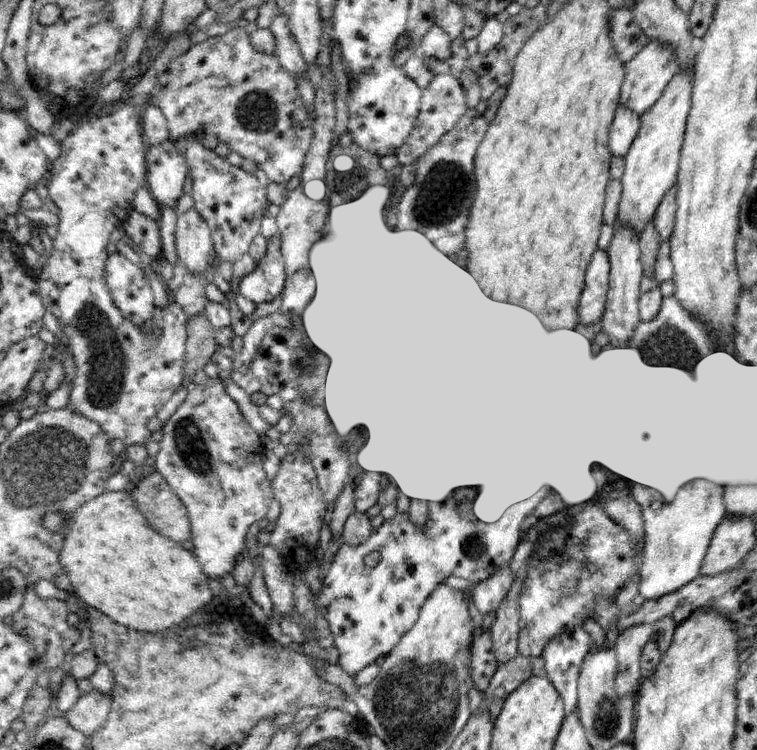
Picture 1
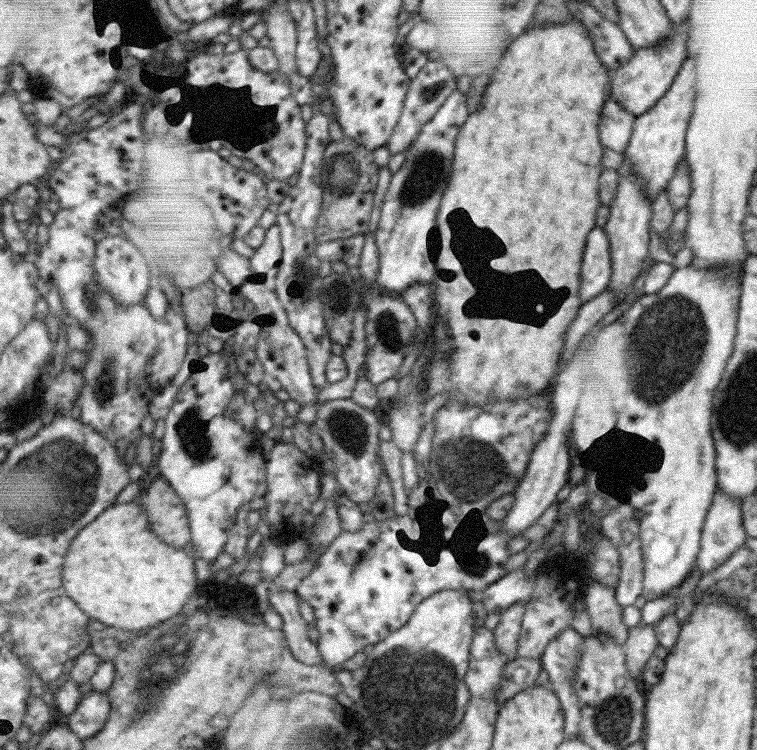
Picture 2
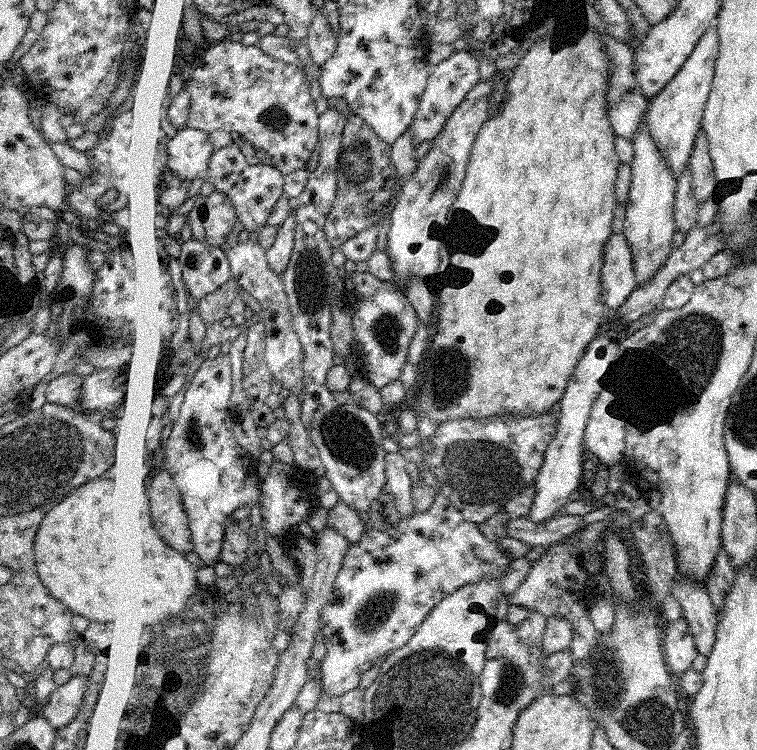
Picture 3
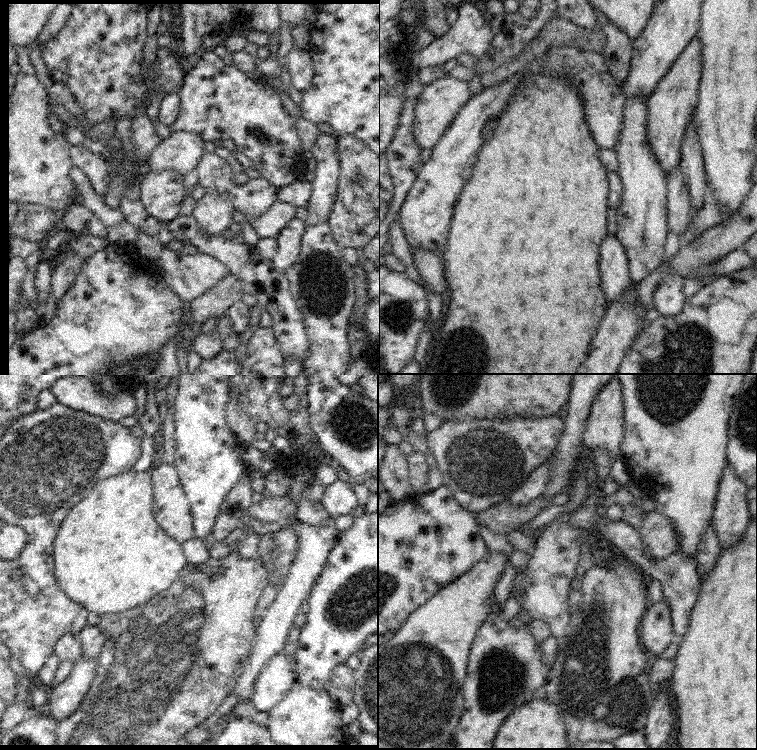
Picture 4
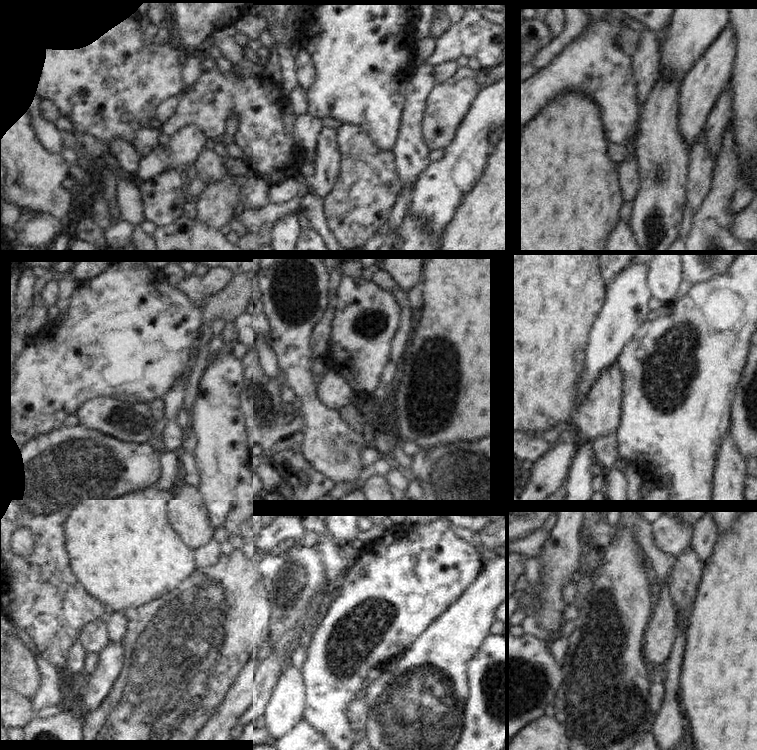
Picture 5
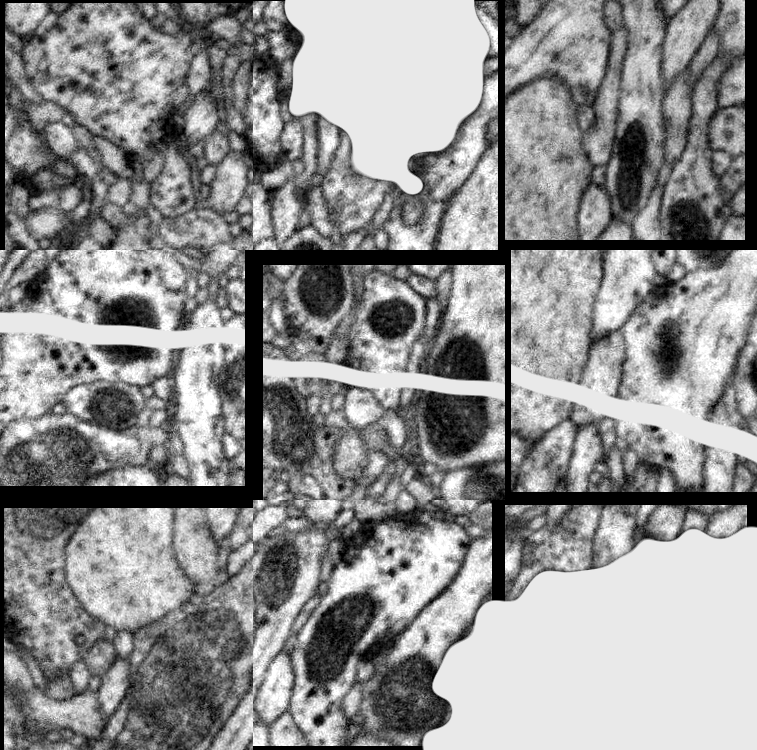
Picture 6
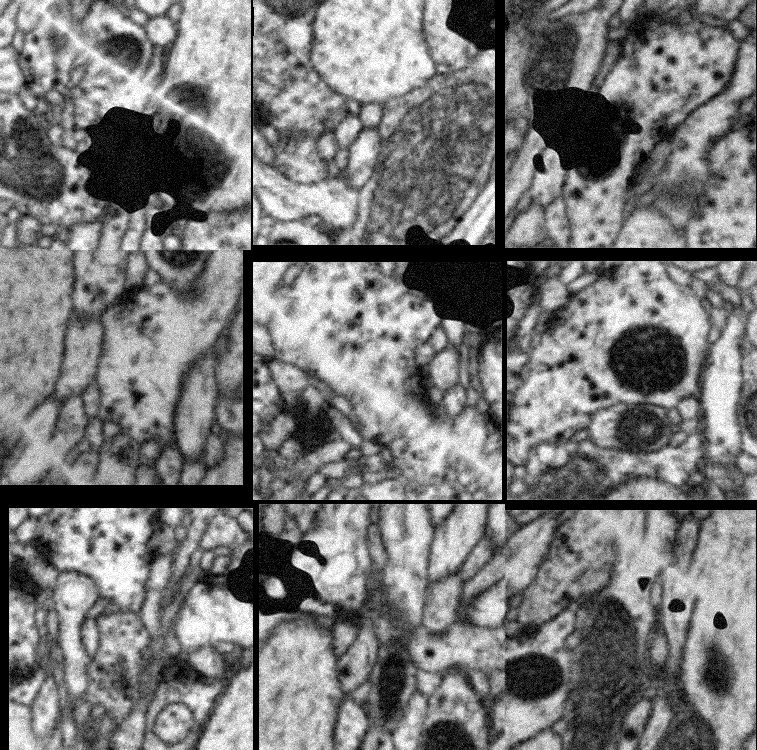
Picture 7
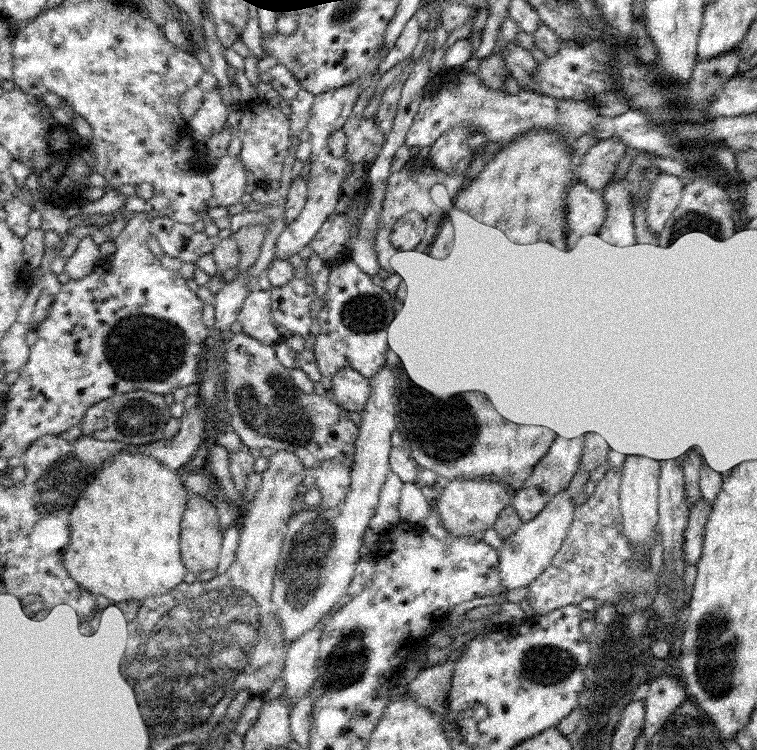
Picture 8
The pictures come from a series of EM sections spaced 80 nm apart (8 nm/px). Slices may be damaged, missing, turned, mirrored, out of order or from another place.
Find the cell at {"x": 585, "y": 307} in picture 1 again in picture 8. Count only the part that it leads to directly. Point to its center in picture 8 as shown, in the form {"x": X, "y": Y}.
{"x": 587, "y": 210}

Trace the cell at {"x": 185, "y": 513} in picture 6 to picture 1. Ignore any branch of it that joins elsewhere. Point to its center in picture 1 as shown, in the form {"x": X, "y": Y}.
{"x": 166, "y": 512}

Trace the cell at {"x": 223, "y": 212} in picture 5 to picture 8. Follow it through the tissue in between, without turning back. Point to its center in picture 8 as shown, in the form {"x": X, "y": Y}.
{"x": 230, "y": 179}

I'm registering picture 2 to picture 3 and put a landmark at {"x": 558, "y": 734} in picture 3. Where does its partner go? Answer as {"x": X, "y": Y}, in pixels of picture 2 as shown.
{"x": 534, "y": 729}

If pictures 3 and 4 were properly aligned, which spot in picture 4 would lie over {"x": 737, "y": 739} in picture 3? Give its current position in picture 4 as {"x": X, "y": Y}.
{"x": 710, "y": 719}

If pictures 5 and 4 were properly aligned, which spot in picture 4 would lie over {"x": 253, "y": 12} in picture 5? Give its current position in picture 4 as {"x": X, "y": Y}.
{"x": 254, "y": 19}

